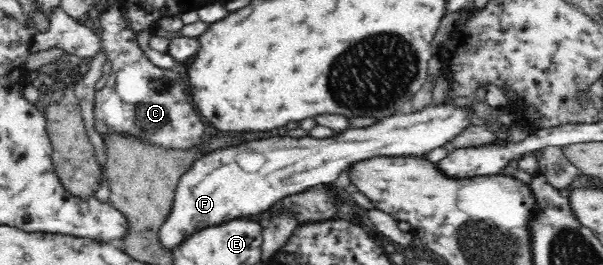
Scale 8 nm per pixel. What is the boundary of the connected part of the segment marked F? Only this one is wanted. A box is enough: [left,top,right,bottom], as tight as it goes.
[160,103,472,249]

